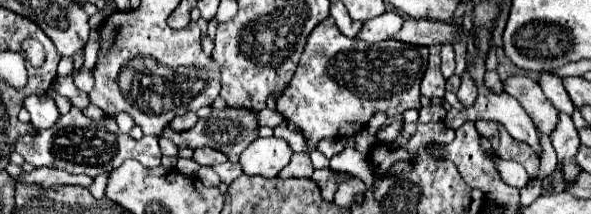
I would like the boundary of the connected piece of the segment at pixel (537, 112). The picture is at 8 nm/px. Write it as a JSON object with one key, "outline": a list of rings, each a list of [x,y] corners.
{"outline":[[[510,77],[504,83],[504,91],[514,95],[526,109],[540,133],[550,135],[558,125],[558,111],[544,97],[540,85],[528,77]]]}

